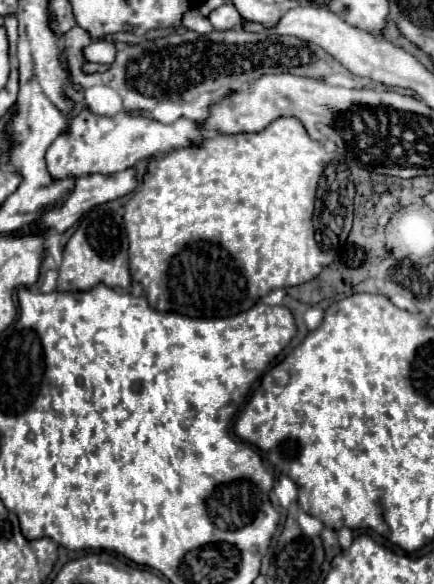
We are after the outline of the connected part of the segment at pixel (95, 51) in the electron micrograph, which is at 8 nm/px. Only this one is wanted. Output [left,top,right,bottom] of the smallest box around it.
[83,38,117,64]

